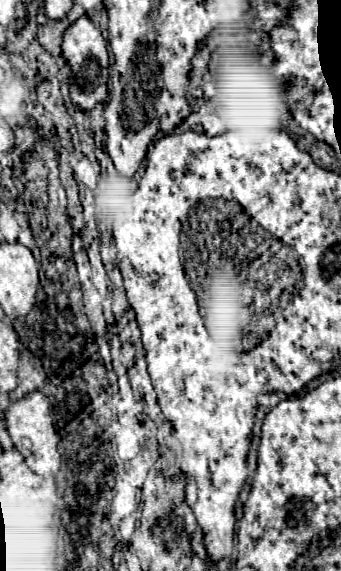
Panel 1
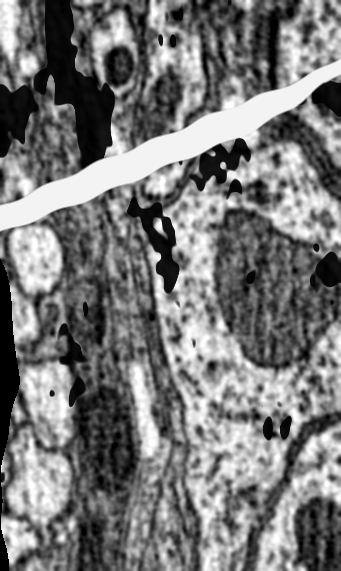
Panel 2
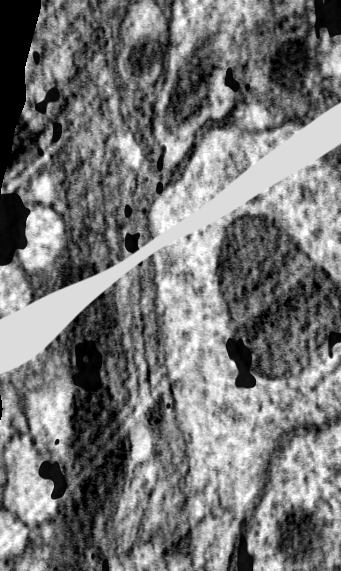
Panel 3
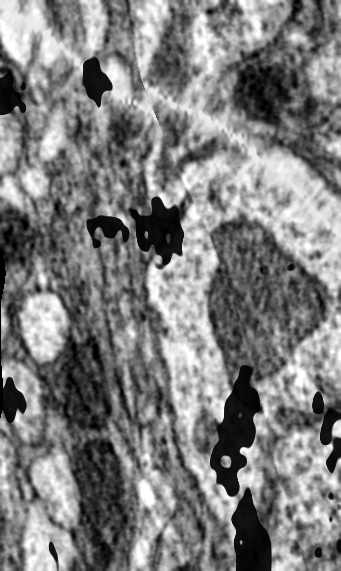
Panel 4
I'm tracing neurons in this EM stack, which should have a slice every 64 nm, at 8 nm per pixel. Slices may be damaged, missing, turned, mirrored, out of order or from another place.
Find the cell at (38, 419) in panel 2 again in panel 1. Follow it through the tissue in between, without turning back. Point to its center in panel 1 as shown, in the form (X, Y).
(28, 421)

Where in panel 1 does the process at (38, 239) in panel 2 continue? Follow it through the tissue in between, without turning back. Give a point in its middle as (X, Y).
(14, 272)

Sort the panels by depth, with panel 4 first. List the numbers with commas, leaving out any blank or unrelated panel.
4, 1, 3, 2

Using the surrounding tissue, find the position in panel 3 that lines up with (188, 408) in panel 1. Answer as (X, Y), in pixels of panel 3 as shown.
(205, 418)

